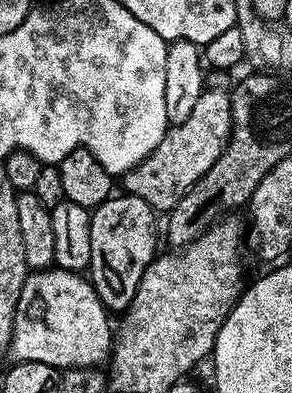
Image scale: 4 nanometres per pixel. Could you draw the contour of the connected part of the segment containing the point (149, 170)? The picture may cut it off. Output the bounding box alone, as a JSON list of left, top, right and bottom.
[121,89,231,213]

